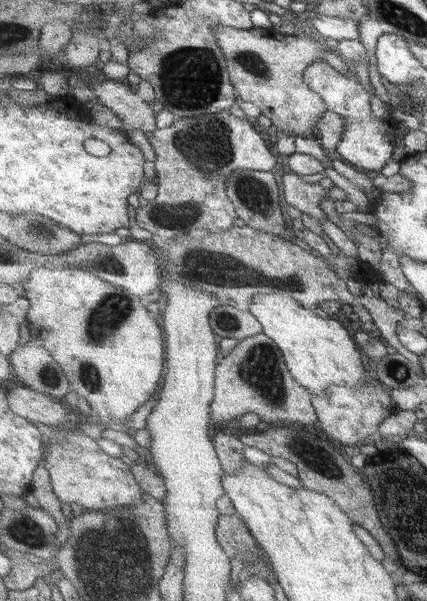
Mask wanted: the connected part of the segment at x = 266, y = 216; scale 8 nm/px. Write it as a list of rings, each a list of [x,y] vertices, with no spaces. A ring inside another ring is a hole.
[[[240,169],[227,180],[227,185],[236,213],[246,225],[280,237],[286,232],[288,224],[280,206],[280,186],[278,180],[274,178],[274,172]],[[244,170],[246,170],[246,186],[244,186]]]

